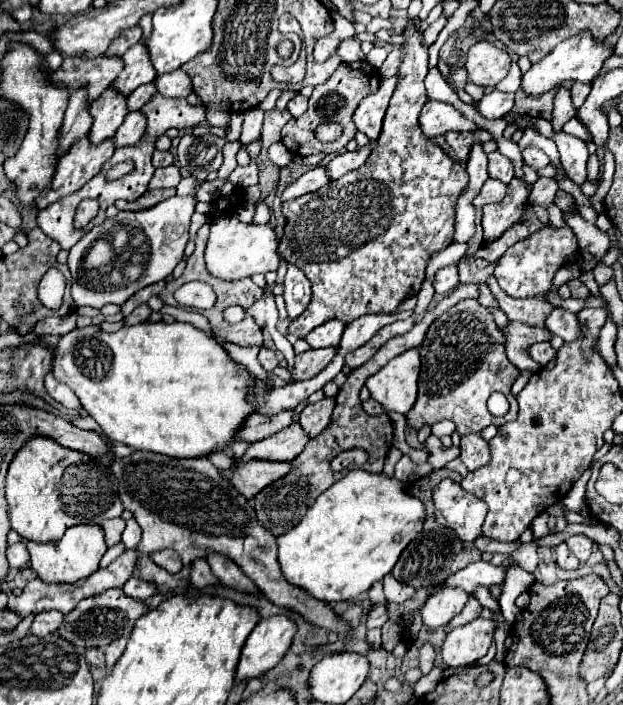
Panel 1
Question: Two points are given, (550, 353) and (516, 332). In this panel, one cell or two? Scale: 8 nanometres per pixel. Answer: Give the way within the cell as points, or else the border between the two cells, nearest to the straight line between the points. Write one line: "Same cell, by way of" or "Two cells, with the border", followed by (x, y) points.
Two cells, with the border (542, 369), (542, 366), (528, 354), (528, 350), (531, 345), (543, 341), (550, 342)

